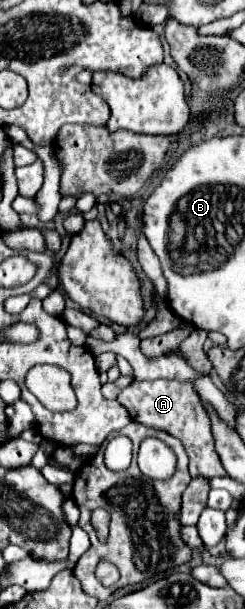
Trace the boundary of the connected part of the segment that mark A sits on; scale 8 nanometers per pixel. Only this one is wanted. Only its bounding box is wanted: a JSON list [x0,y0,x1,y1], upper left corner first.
[117,381,225,479]

